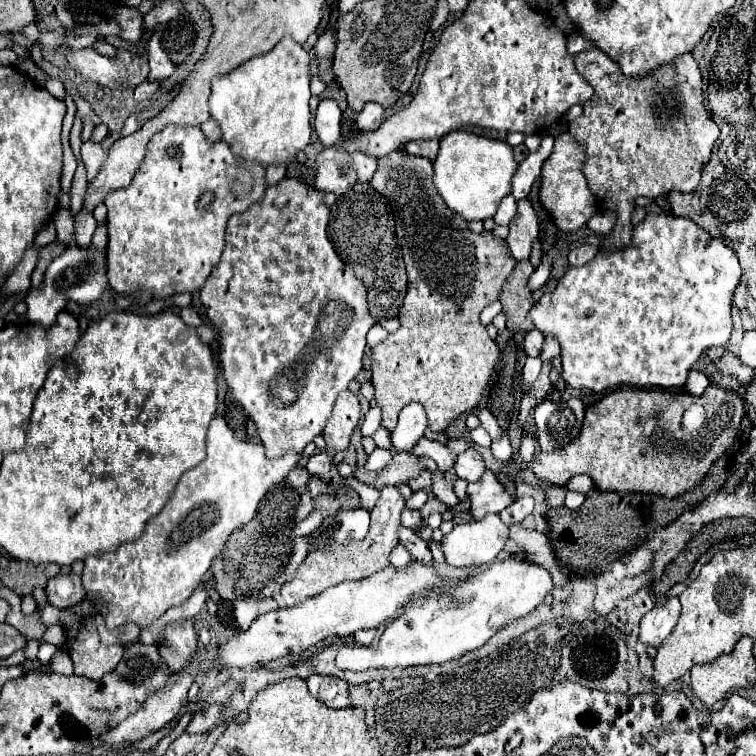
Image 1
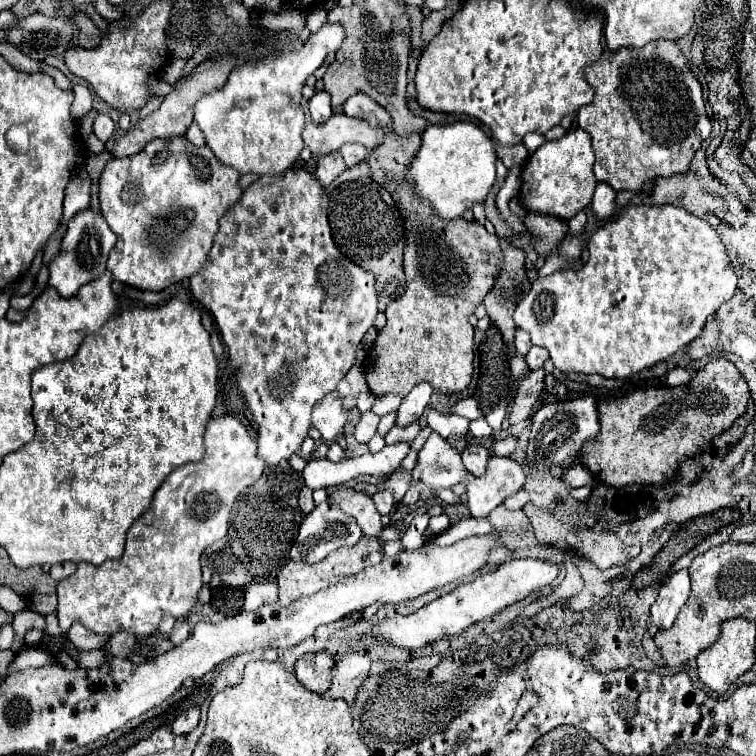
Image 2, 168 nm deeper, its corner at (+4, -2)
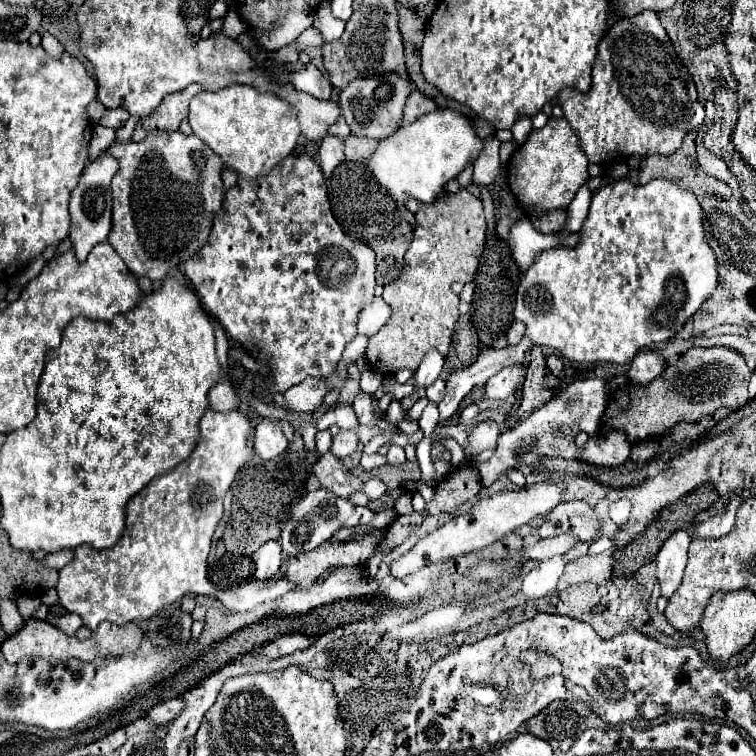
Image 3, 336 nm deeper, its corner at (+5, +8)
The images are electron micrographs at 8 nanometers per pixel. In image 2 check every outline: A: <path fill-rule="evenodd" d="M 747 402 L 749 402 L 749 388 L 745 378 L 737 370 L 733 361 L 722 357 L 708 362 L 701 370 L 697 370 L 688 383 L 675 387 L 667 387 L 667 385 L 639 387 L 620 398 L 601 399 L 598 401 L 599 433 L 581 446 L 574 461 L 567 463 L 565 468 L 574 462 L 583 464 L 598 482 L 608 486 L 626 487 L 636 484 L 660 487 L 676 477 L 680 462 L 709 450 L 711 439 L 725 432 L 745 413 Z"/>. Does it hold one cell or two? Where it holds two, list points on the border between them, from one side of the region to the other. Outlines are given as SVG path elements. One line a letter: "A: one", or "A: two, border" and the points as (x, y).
A: one

